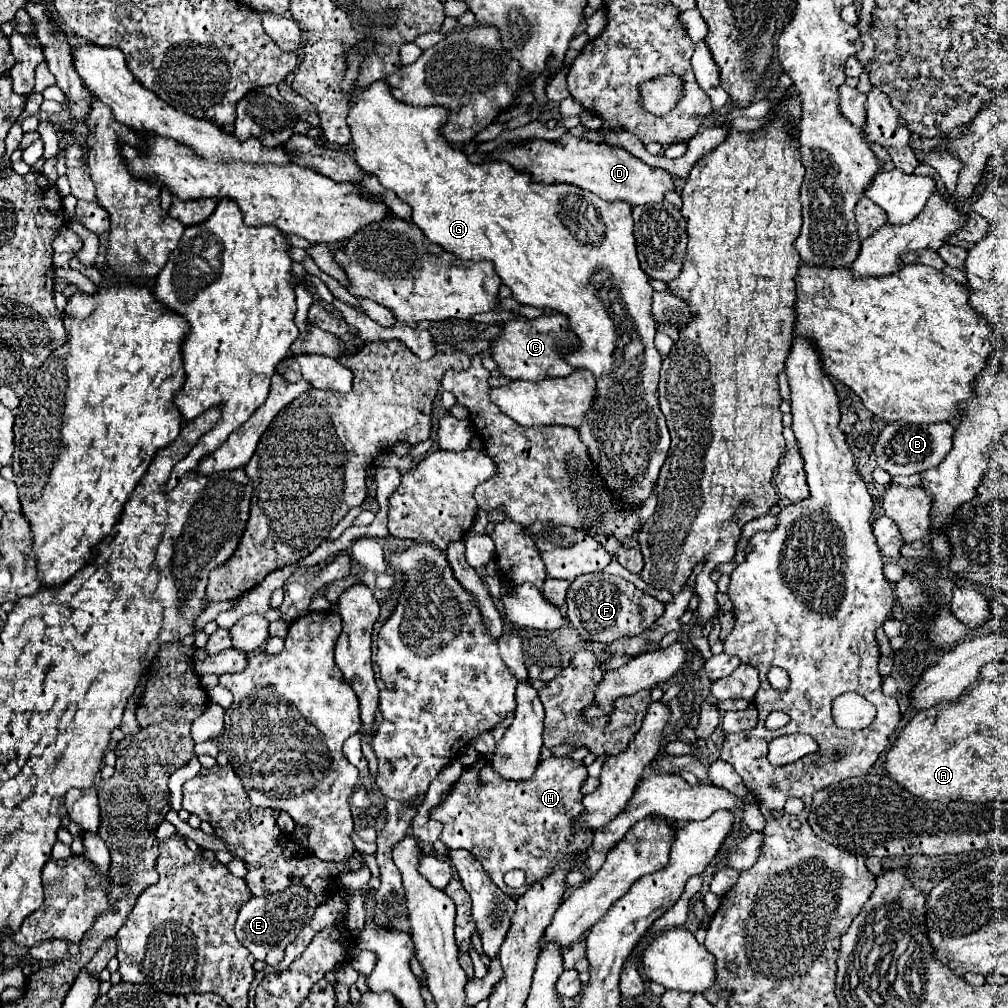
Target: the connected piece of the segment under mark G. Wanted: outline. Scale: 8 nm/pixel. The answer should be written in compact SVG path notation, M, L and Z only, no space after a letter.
M374 82L368 90L360 90L360 92L352 92L354 104L352 110L348 114L348 124L352 130L352 142L354 142L354 152L356 152L356 162L360 164L362 170L376 174L380 184L388 190L394 190L396 196L400 200L404 200L410 208L412 208L412 222L426 234L426 238L430 238L430 242L444 246L444 250L452 252L456 258L462 260L488 260L494 264L496 274L500 276L502 284L508 286L512 290L512 298L524 306L534 306L534 308L544 308L544 310L556 310L560 314L564 314L568 318L568 328L576 334L576 338L580 340L580 348L570 348L564 354L566 362L572 368L584 368L590 370L596 376L596 400L592 406L592 412L586 412L584 416L584 424L580 424L578 434L580 440L586 444L588 448L588 456L592 456L592 462L596 464L596 472L602 476L604 480L604 488L612 490L612 496L618 498L620 508L624 510L634 510L638 506L642 506L642 502L652 494L654 484L658 480L658 472L666 460L668 448L670 448L670 434L666 428L666 420L664 414L660 412L658 406L658 378L660 378L660 366L662 366L662 358L654 346L654 318L652 318L652 286L648 284L648 276L642 272L640 262L636 258L636 240L632 234L632 206L626 202L604 202L602 198L584 192L576 186L570 184L534 184L532 178L528 174L516 172L508 162L486 162L486 164L470 164L466 154L460 150L454 150L440 134L440 126L446 122L448 118L448 110L440 108L440 106L426 106L426 108L414 108L410 104L402 104L398 102L390 92L388 86L384 82Z

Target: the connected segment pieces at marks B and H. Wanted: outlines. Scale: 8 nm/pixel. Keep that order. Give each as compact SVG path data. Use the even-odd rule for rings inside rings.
M894 422L886 424L876 440L872 442L876 464L886 470L888 474L896 476L910 476L924 472L928 468L938 466L944 456L952 448L952 434L954 426L950 422L936 422L936 424L908 424L908 422Z
M482 758L474 766L466 768L454 786L450 794L444 796L442 804L432 810L432 818L444 824L444 830L440 834L440 840L450 848L464 848L476 856L476 860L484 866L492 882L506 894L522 894L524 888L528 890L530 884L538 882L546 874L550 874L556 868L558 858L570 854L570 852L586 852L592 846L592 830L590 828L576 828L574 822L578 816L584 814L582 798L584 794L580 792L584 780L588 776L588 770L582 762L574 762L570 758L548 758L542 760L540 766L536 768L536 774L526 780L526 782L508 782L498 772L494 772L492 764ZM520 868L526 872L526 884L520 890L512 890L504 884L502 876L508 870Z

